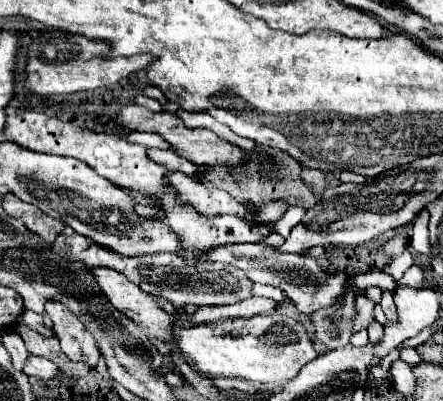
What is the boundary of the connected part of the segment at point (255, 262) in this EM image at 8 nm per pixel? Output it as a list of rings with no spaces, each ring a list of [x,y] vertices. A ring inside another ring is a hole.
[[[246,243],[246,245],[226,245],[226,247],[218,247],[216,251],[208,253],[206,257],[200,257],[200,261],[210,259],[210,261],[222,261],[222,263],[232,263],[234,267],[242,269],[244,273],[248,273],[248,277],[254,283],[262,283],[262,285],[274,285],[280,287],[286,297],[290,297],[298,311],[304,315],[312,315],[314,309],[320,307],[328,307],[334,299],[338,299],[340,295],[344,295],[342,287],[346,285],[346,273],[334,273],[328,275],[324,269],[318,267],[318,263],[308,257],[308,255],[294,255],[294,253],[278,253],[272,247],[266,245],[256,245],[256,243]]]

